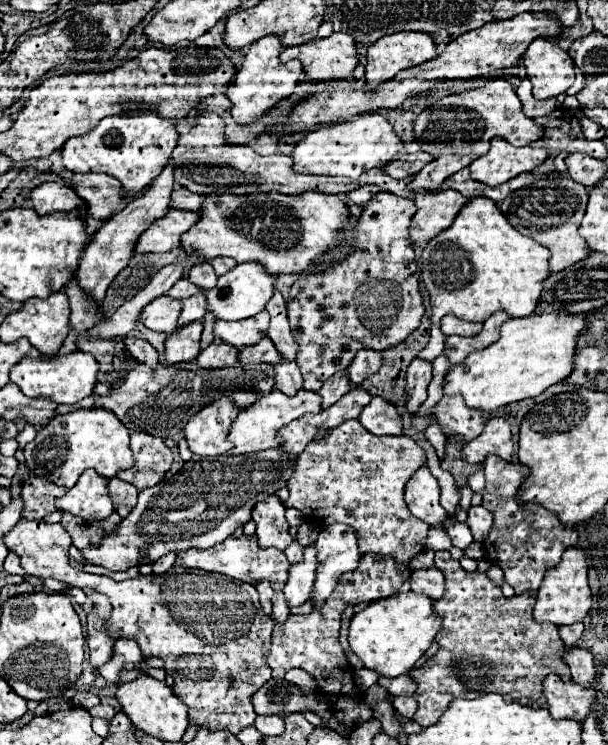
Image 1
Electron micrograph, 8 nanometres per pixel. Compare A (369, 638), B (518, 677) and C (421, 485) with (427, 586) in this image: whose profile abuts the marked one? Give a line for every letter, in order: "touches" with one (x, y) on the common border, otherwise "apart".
A: touches (423, 593)
B: touches (444, 581)
C: apart

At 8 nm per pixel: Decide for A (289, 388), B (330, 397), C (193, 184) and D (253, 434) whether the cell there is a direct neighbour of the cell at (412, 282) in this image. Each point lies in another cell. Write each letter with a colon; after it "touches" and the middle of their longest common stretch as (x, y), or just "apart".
A: touches (300, 373)
B: touches (328, 378)
C: touches (396, 194)
D: touches (310, 390)

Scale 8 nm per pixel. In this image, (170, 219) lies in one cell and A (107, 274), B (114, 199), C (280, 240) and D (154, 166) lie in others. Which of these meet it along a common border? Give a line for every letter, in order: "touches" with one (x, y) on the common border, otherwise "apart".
A: touches (148, 227)
B: apart
C: touches (189, 229)
D: apart

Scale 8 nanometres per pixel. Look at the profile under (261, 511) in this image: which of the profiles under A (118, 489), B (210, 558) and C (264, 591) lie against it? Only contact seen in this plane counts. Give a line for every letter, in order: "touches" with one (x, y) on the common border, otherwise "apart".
A: apart
B: touches (267, 547)
C: apart

